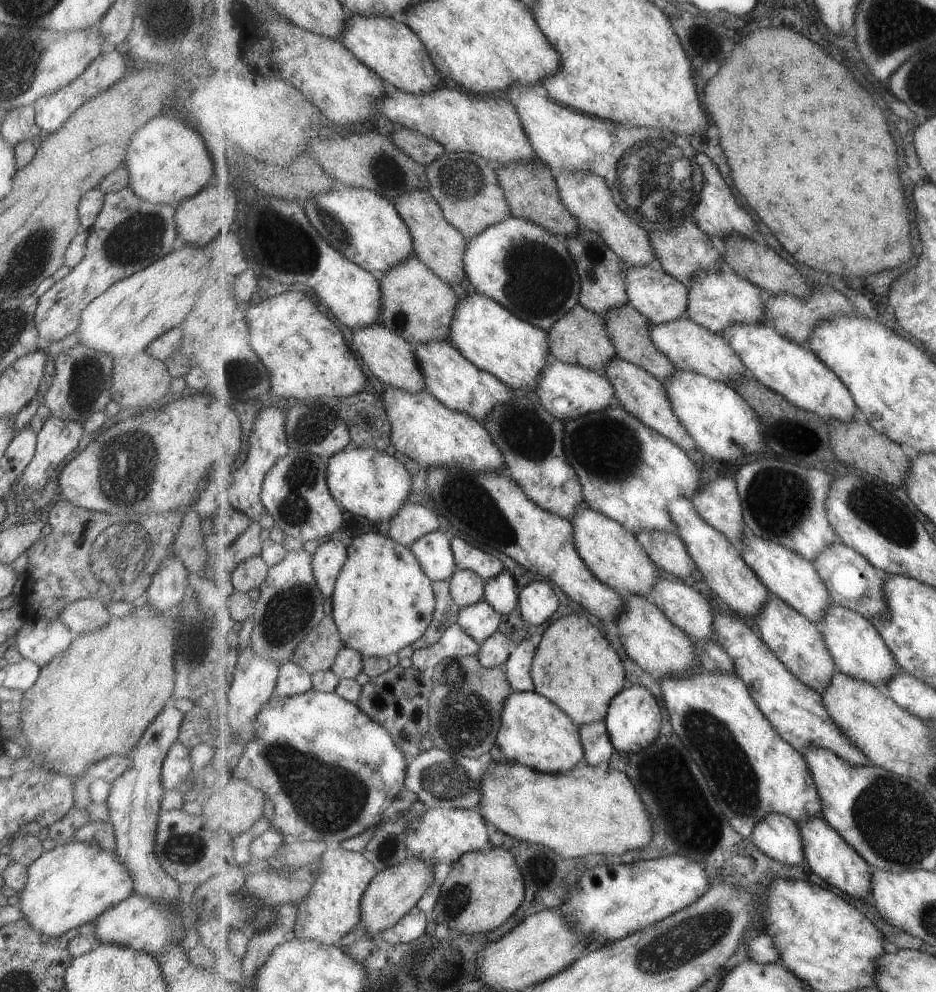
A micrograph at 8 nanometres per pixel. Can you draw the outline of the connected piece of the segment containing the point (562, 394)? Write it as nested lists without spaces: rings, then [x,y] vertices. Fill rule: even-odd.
[[[549,356],[548,364],[540,375],[537,388],[537,400],[562,421],[573,420],[592,412],[604,411],[618,404],[616,388],[610,378],[600,372],[579,366],[570,365],[558,358]]]

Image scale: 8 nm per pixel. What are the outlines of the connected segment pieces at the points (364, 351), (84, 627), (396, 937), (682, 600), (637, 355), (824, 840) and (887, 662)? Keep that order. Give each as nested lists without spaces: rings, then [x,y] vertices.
[[[383,324],[353,329],[351,333],[351,348],[353,352],[362,358],[362,361],[377,378],[380,378],[388,386],[405,389],[413,394],[427,390],[428,384],[420,369],[416,350],[414,349],[415,346],[411,341],[402,337],[399,333],[393,332],[393,329]]]
[[[82,598],[64,606],[58,618],[72,634],[78,635],[105,624],[107,610],[100,600]]]
[[[417,904],[395,926],[381,933],[379,937],[391,944],[413,942],[424,935],[429,918],[430,916]]]
[[[664,575],[660,578],[648,599],[660,606],[669,620],[697,641],[714,638],[716,614],[707,598],[695,587]]]
[[[627,304],[624,307],[616,307],[603,316],[606,320],[606,327],[610,337],[621,358],[645,368],[646,371],[653,373],[664,382],[668,382],[676,374],[676,370],[679,370],[676,368],[676,364],[673,364],[673,361],[664,352],[661,352],[660,348],[657,348],[652,339],[650,332],[651,320],[648,316],[641,314],[631,304]]]
[[[818,815],[805,823],[798,822],[804,838],[806,860],[823,882],[837,887],[853,898],[865,899],[872,892],[873,871],[871,865],[861,856],[861,853],[851,846],[844,836],[833,828],[823,816]]]
[[[832,604],[826,613],[825,620],[819,623],[819,627],[826,638],[833,658],[836,660],[838,669],[845,674],[870,682],[874,687],[885,690],[890,681],[905,672],[881,636],[876,624],[858,612]]]

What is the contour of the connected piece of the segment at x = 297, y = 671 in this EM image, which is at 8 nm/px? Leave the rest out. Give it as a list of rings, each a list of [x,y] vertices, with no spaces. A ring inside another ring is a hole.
[[[291,660],[282,663],[274,696],[293,696],[313,689],[312,675],[306,668]]]

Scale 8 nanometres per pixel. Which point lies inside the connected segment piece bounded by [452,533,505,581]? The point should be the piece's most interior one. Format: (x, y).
(488, 566)

